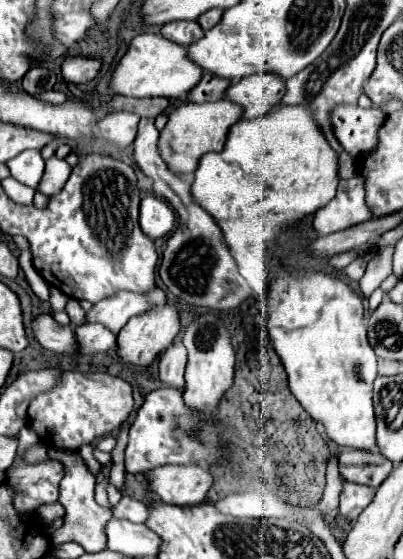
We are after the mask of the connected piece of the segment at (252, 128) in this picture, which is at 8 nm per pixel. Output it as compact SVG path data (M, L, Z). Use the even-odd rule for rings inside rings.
M276 107L260 119L240 119L236 125L230 127L224 149L220 153L202 155L194 173L192 199L214 217L216 225L222 231L226 247L234 253L240 253L236 255L240 273L254 289L254 293L268 291L266 255L278 235L284 229L300 223L304 217L314 215L328 203L328 199L336 195L338 155L328 147L326 139L320 135L320 129L316 129L316 123L312 123L310 115L312 111L304 107Z

